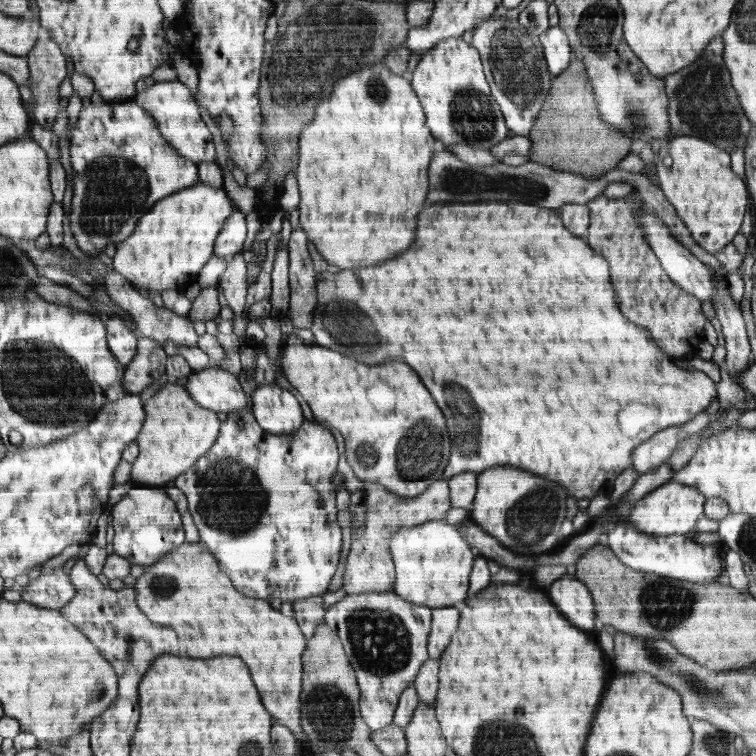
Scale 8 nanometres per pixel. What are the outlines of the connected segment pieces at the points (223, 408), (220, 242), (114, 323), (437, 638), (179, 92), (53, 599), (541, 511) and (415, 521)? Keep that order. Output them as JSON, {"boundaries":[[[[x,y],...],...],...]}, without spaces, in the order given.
{"boundaries":[[[[211,365],[200,372],[192,372],[185,386],[190,398],[202,408],[228,414],[246,407],[246,392],[238,382],[238,375],[218,366]]],[[[234,210],[226,219],[220,236],[217,237],[214,246],[214,255],[231,259],[236,253],[243,251],[244,240],[246,240],[246,213]]],[[[114,316],[106,321],[110,350],[122,366],[127,367],[137,353],[137,337],[124,323],[124,320]]],[[[435,608],[432,616],[432,630],[429,638],[429,658],[439,659],[450,638],[458,630],[460,612],[456,608]]],[[[179,81],[155,83],[146,90],[137,92],[134,100],[154,116],[165,142],[178,154],[197,164],[212,162],[216,158],[212,134],[210,134],[206,122],[202,120],[202,116],[198,114],[196,102],[192,100],[192,91],[188,90],[184,83]]],[[[69,564],[60,566],[49,574],[30,579],[27,586],[19,588],[22,601],[43,609],[62,610],[76,596],[68,568]]],[[[495,466],[478,473],[475,500],[470,508],[469,518],[483,532],[500,541],[504,548],[516,555],[540,555],[548,552],[558,540],[560,524],[566,516],[566,494],[562,486],[556,486],[550,480],[540,480],[530,471],[510,466]]],[[[434,482],[423,494],[404,498],[386,491],[378,483],[365,483],[365,522],[363,534],[352,534],[344,568],[340,573],[339,586],[348,596],[376,592],[394,591],[397,570],[391,554],[390,538],[402,529],[424,525],[427,521],[443,521],[450,510],[449,482]]]]}

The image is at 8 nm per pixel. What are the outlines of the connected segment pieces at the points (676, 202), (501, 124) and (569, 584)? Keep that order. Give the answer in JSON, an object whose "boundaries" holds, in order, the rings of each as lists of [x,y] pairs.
{"boundaries":[[[[676,136],[663,143],[656,168],[666,200],[690,231],[692,238],[710,254],[721,252],[740,233],[749,200],[745,180],[730,170],[730,154],[713,143],[693,136]]],[[[462,37],[448,38],[421,55],[411,75],[413,89],[421,98],[422,106],[425,106],[430,130],[444,148],[466,144],[489,151],[492,146],[505,141],[508,134],[505,115],[493,96],[492,88],[488,86],[478,52]]],[[[568,574],[554,581],[547,591],[554,598],[554,606],[566,614],[568,622],[574,622],[578,628],[592,628],[594,622],[594,604],[590,590],[582,581]]]]}

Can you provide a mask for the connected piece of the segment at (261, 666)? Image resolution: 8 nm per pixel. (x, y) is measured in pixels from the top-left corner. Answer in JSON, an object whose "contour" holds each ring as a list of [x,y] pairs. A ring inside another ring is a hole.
{"contour":[[[187,541],[145,570],[130,587],[136,589],[138,607],[149,620],[172,628],[178,638],[184,638],[192,658],[214,658],[220,654],[246,658],[250,670],[254,670],[254,682],[262,690],[265,709],[272,719],[289,728],[301,744],[306,744],[300,723],[300,696],[304,688],[302,657],[308,640],[297,620],[272,608],[267,599],[242,594],[203,541]]]}

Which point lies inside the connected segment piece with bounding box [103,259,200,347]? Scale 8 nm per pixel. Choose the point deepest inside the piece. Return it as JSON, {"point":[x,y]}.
{"point":[162,325]}

